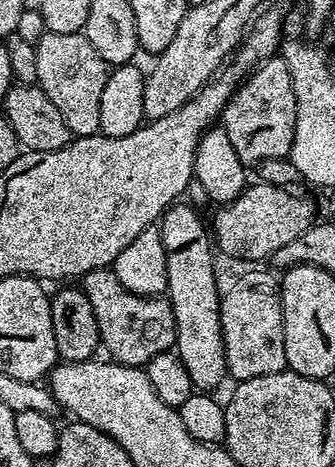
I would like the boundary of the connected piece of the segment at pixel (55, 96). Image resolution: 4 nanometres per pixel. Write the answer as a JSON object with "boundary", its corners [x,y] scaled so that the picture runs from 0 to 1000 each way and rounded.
{"boundary":[[[137,69],[110,86],[104,143],[110,180],[164,221],[188,263],[200,263],[218,293],[272,293],[296,278],[296,203],[319,163],[319,141],[307,124],[260,92],[251,69],[176,75]]]}

